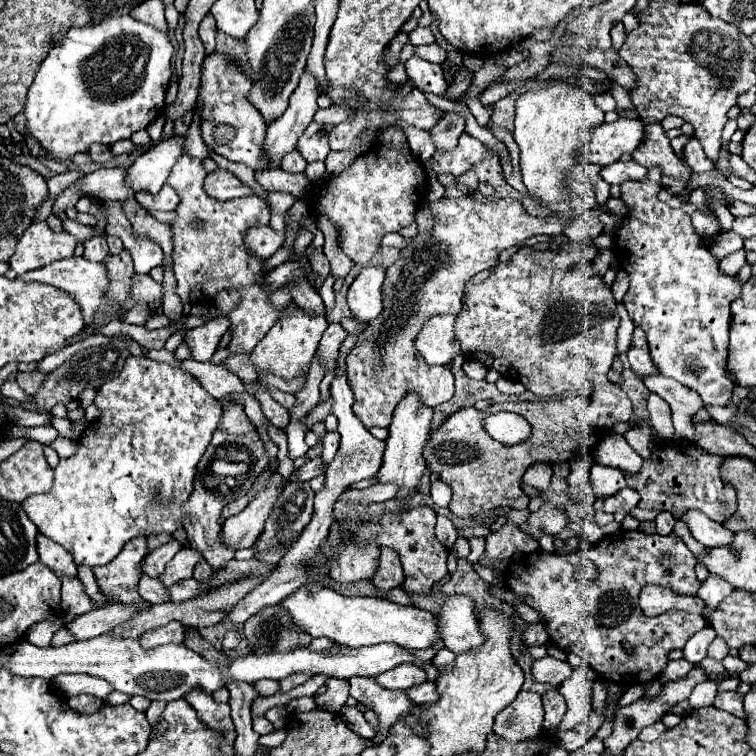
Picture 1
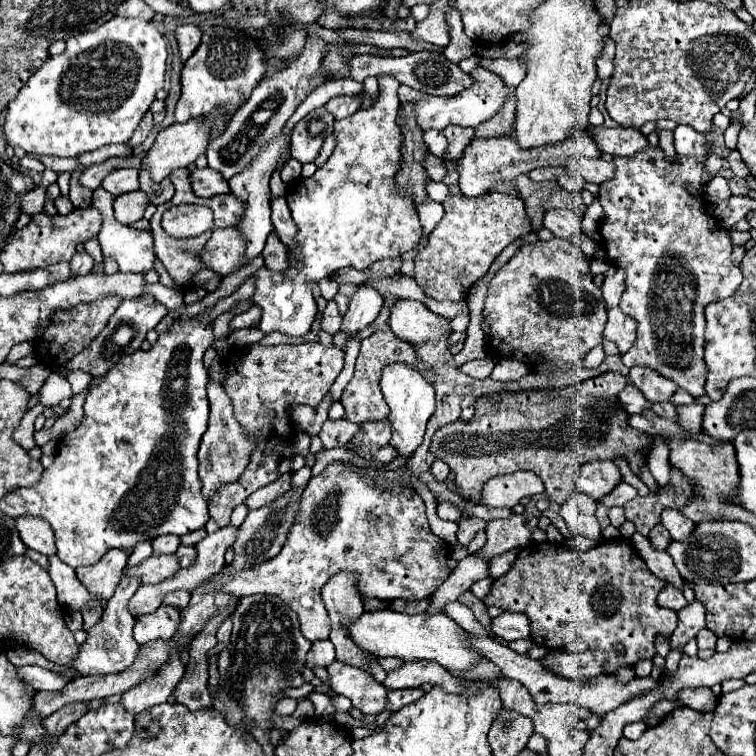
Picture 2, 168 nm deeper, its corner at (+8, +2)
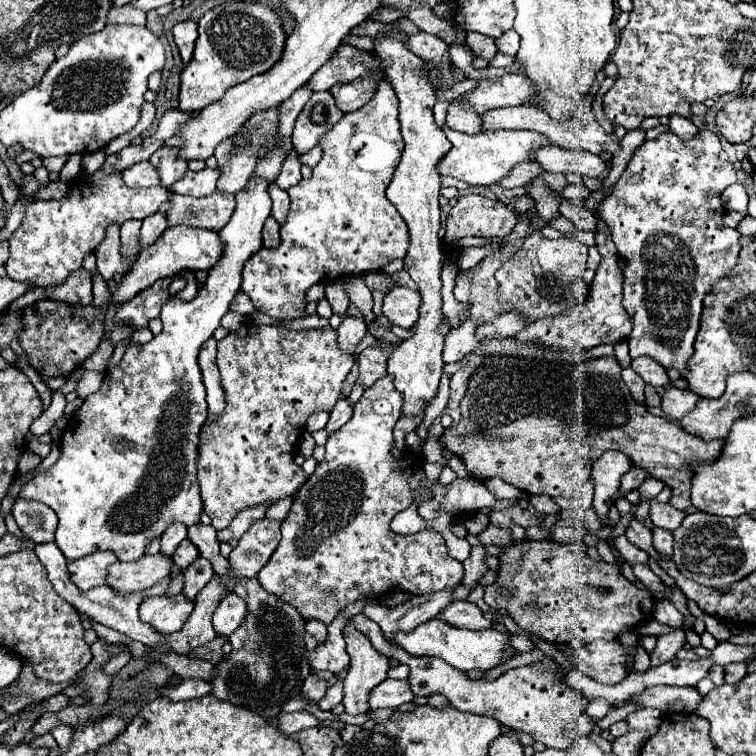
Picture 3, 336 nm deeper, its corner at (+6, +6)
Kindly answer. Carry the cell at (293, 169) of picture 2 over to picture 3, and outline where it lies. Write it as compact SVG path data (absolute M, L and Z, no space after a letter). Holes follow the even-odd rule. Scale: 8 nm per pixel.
M290 154L290 156L284 160L284 164L282 164L282 170L280 170L278 178L276 178L276 184L280 184L282 190L288 190L290 186L296 186L296 184L302 180L302 176L300 176L300 166L302 166L302 164L298 164L298 156Z

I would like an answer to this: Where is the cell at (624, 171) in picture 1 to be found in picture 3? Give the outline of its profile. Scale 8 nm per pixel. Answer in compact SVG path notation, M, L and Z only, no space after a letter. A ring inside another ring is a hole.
M540 146L534 150L534 162L546 172L578 172L582 178L598 178L606 168L604 160L586 150L564 150L558 146Z

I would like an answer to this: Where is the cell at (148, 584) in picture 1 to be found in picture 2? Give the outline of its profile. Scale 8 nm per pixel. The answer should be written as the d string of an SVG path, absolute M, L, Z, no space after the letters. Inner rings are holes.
M174 590L174 592L168 592L162 600L162 604L170 604L170 606L188 606L188 600L190 600L190 592L186 590Z

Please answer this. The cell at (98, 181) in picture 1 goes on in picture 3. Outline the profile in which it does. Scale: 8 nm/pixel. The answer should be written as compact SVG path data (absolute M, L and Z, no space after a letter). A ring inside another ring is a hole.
M138 162L130 168L126 168L122 172L122 178L124 178L126 186L130 186L130 188L150 188L150 186L160 184L158 170L150 162Z

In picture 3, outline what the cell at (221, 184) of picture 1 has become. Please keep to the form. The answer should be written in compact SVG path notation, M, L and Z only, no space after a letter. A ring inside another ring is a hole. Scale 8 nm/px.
M204 168L202 172L186 170L186 174L170 186L170 192L188 194L194 198L210 196L216 192L216 180L218 180L218 170L210 170L210 168Z

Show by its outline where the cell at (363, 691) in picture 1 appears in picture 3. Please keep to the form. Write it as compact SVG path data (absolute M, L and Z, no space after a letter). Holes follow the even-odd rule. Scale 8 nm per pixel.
M356 602L348 605L338 616L328 624L328 636L324 642L316 646L316 650L306 652L306 660L312 670L330 670L334 674L340 674L346 670L348 664L348 652L346 642L342 638L342 630L351 617L362 613L363 608L356 608Z

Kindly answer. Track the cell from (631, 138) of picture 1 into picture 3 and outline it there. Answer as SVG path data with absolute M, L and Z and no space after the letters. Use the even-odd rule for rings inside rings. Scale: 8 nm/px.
M448 126L442 128L452 142L452 150L438 162L438 174L440 176L452 176L456 180L468 182L468 184L496 184L498 178L504 178L506 172L510 172L516 164L532 160L532 154L538 146L546 146L546 138L542 134L534 134L530 130L498 130L498 132L480 132L480 134L464 134L456 132Z

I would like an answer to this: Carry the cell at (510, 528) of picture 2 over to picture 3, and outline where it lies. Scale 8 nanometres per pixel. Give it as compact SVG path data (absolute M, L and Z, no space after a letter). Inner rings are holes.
M480 544L480 546L474 546L472 552L470 552L470 558L464 560L464 578L462 578L462 584L468 586L470 590L474 590L478 586L480 578L488 570L488 566L484 562L484 556L486 556L486 552L484 552L484 546Z

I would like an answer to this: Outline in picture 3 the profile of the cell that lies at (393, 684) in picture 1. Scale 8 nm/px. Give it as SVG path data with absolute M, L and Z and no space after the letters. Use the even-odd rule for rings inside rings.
M360 613L352 618L355 627L370 639L374 648L389 659L396 658L400 664L410 668L410 688L416 696L444 694L450 704L462 712L472 712L480 716L492 716L510 730L520 730L530 734L534 740L542 742L548 748L566 750L578 736L574 730L576 716L582 714L588 706L588 700L572 686L564 682L564 670L550 658L544 658L530 666L520 666L504 672L498 680L470 680L456 668L450 668L444 660L438 658L418 658L408 654L400 647L392 646L383 636L380 627Z

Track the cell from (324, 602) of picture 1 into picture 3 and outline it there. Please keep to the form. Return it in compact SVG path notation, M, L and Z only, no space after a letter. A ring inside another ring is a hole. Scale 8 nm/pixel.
M430 620L418 626L412 632L396 634L394 642L404 648L412 656L436 656L448 662L450 666L458 668L460 672L468 670L492 670L508 660L506 648L510 648L510 634L502 634L494 628L488 630L462 630L448 626L442 620Z

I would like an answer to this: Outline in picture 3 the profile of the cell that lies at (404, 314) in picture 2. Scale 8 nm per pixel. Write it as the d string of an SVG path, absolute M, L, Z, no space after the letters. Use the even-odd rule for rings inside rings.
M394 286L384 296L382 314L390 324L410 330L418 320L418 292L408 286Z

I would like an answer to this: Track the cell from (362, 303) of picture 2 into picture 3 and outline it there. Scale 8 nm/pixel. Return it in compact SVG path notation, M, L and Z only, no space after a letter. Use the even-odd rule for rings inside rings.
M358 316L344 318L344 322L338 328L338 346L340 346L340 350L346 352L346 354L354 354L358 342L364 338L364 334L366 334L364 320L360 320Z

